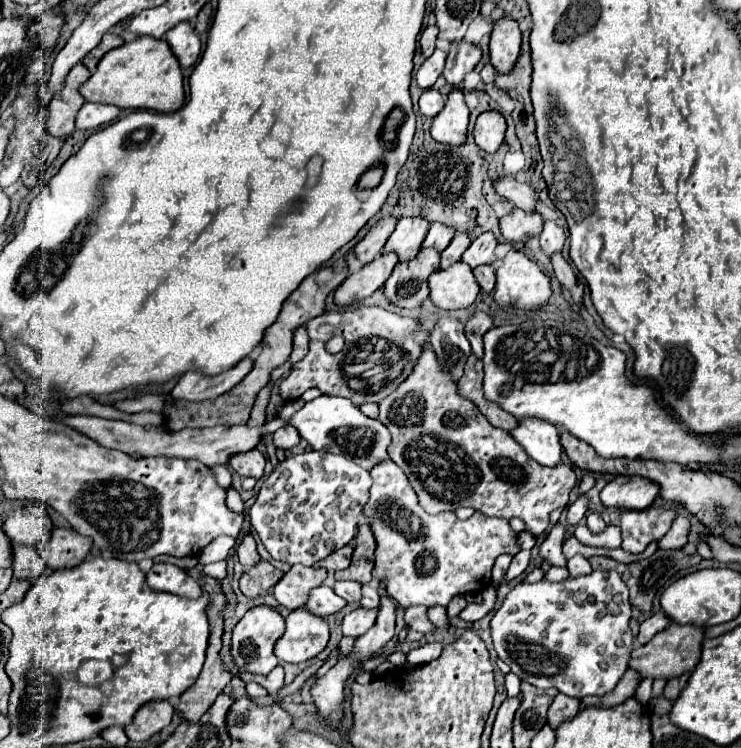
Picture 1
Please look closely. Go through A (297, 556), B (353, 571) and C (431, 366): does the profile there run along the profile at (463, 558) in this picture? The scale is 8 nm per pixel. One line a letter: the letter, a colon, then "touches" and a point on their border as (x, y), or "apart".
A: touches (368, 490)
B: touches (374, 549)
C: touches (415, 491)

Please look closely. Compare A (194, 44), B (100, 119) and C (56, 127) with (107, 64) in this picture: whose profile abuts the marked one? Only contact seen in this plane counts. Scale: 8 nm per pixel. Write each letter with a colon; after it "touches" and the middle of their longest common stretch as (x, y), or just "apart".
A: touches (173, 53)
B: touches (105, 103)
C: touches (82, 85)

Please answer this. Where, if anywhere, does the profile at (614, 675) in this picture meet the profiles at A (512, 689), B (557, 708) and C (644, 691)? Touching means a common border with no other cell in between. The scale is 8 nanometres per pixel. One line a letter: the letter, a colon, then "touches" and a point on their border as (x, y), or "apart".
A: touches (516, 674)
B: touches (568, 695)
C: apart

